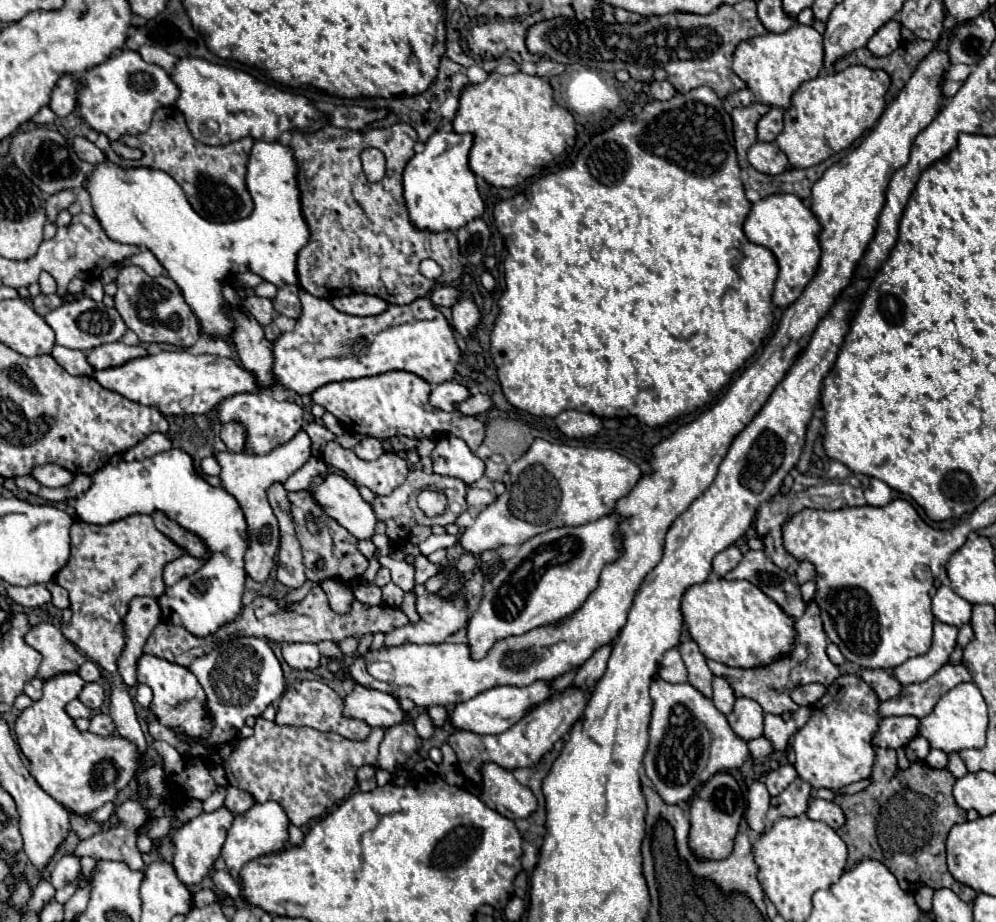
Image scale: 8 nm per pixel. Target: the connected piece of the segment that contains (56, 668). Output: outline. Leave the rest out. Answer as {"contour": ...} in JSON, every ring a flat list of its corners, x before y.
{"contour":[[51,623,35,625,25,635,25,641,43,655,43,663,37,671,41,681,59,673,77,673,77,669,87,661,87,657]]}

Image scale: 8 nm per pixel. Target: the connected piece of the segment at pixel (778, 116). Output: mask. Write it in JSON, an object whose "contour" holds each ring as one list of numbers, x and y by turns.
{"contour":[[771,107,771,111,765,117,761,117,761,121,757,123,759,141,767,141,767,143,775,141,781,129,783,129,783,111,777,107]]}

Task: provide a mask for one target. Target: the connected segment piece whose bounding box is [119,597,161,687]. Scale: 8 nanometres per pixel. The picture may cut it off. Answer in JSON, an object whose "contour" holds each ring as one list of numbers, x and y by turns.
{"contour":[[135,597,131,601,125,627,127,627,127,645,119,657,119,673,127,687,137,683,137,661,143,655,143,645,161,621,161,609,157,597]]}

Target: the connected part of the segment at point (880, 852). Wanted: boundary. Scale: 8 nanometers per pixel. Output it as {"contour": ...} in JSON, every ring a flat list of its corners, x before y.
{"contour":[[877,747,877,759,871,773,871,785,855,795,841,795,835,799,839,807,845,811,847,823,837,831,837,835,847,843,849,857,847,857,847,871,853,869,863,859,877,859,881,861,899,881,901,889,907,893,915,893,921,885,929,885,933,889,953,889,965,903,973,903,973,897,977,897,977,891,971,887,959,883,953,879,953,875,947,871,945,863,945,839,953,825,965,823,967,813,965,809,957,807,953,799,953,781,955,777,947,769,933,769,927,763,911,763,911,767,900,770,897,765,897,754,893,749,881,749]]}

